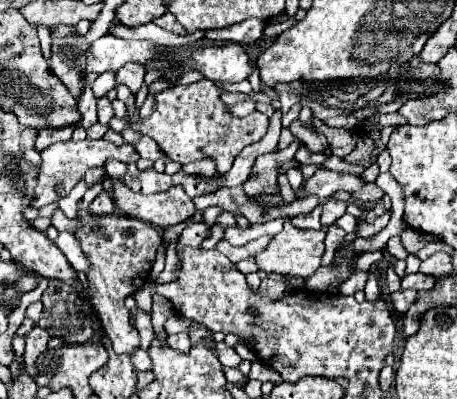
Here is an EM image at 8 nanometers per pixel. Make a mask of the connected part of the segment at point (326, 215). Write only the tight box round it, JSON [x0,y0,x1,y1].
[321,200,347,228]

